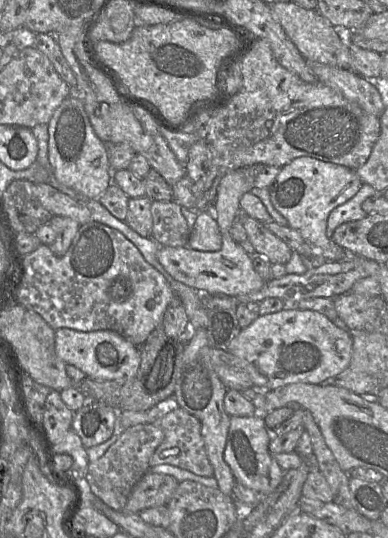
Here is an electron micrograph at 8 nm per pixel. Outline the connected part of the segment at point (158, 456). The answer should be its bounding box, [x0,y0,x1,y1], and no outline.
[147,407,214,477]

